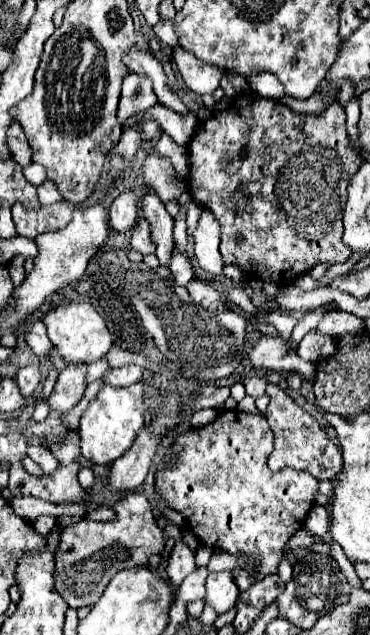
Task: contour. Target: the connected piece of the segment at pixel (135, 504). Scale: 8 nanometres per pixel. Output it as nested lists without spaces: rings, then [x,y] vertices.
[[[131,492],[113,504],[115,518],[111,522],[79,520],[63,528],[61,544],[55,552],[55,586],[71,608],[91,606],[99,600],[109,580],[123,568],[147,566],[151,554],[161,554],[167,534],[156,528],[151,505],[141,492]]]

